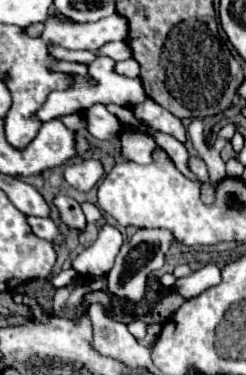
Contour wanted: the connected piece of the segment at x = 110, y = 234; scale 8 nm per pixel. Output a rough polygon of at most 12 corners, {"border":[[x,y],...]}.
{"border":[[109,222],[97,240],[73,260],[79,274],[107,274],[121,244]]}

